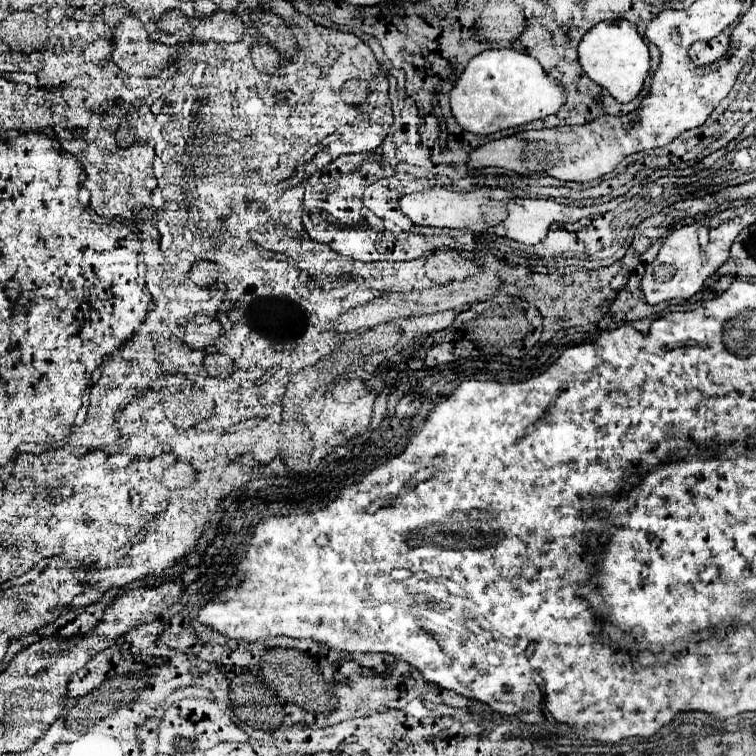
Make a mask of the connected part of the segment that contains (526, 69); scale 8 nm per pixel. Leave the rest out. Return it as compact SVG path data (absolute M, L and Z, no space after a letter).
M489 49L475 55L453 85L449 97L457 125L483 137L553 115L565 103L563 87L547 77L539 61L515 49Z

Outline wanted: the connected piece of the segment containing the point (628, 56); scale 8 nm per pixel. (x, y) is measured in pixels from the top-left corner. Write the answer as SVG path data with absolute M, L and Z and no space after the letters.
M601 21L593 29L585 33L579 45L579 63L583 73L599 87L609 91L617 101L629 103L635 99L641 89L643 81L649 73L649 49L643 37L629 21Z

